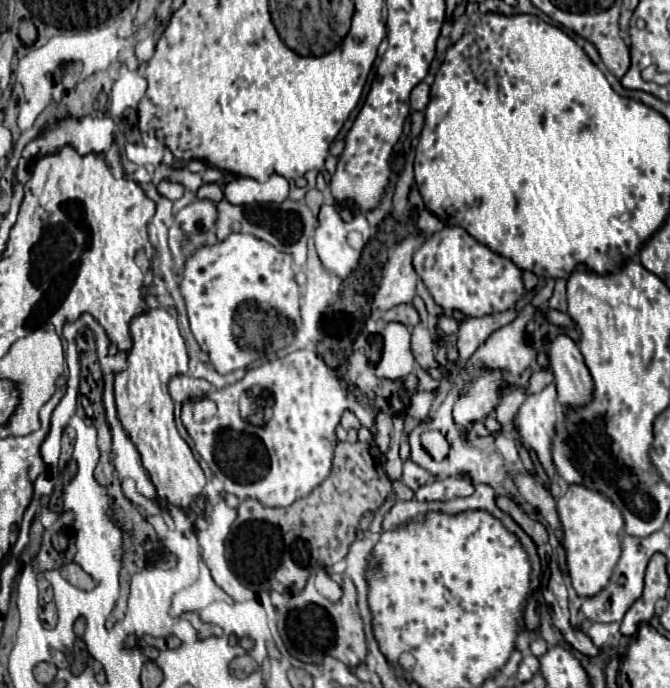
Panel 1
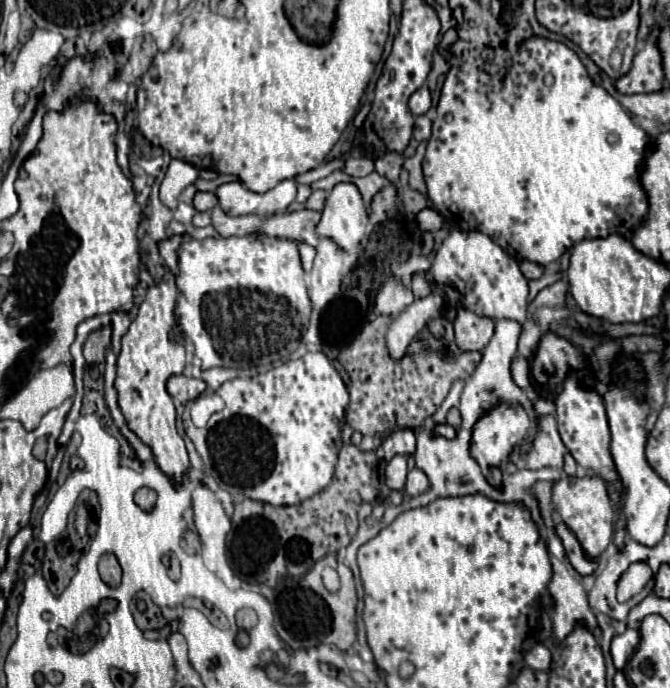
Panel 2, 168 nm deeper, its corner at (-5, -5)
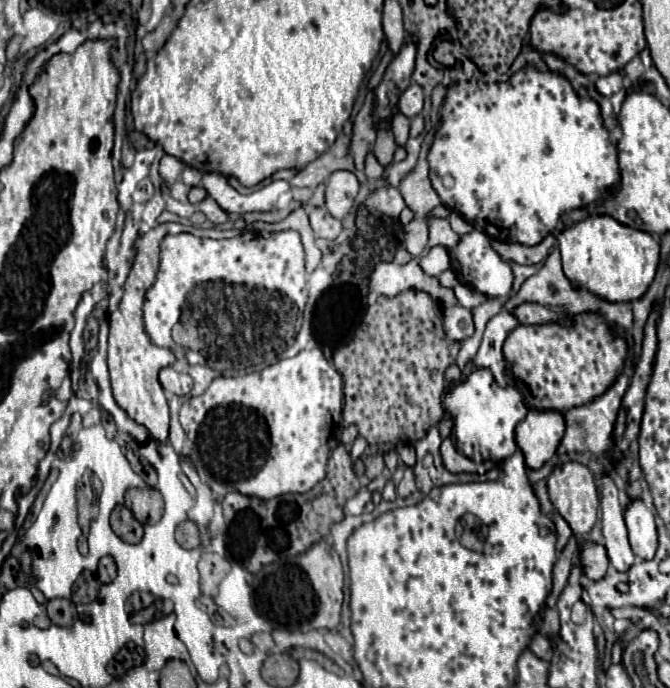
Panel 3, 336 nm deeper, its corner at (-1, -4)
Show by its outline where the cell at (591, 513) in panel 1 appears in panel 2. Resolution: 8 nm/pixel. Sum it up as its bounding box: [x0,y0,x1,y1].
[553,476,613,558]

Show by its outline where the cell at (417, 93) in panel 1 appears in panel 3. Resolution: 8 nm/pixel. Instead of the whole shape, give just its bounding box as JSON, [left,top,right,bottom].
[399,81,423,119]

